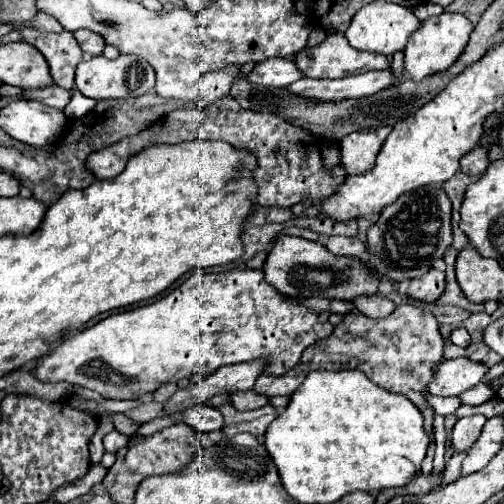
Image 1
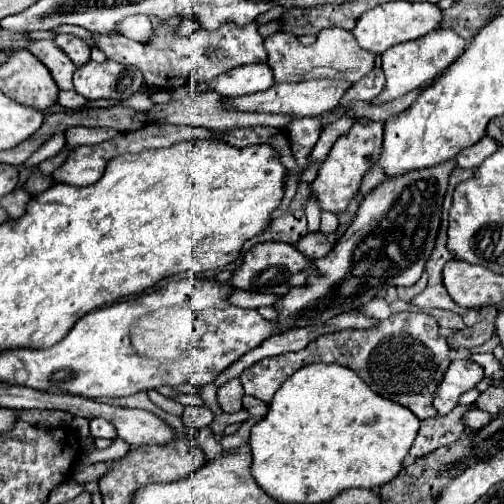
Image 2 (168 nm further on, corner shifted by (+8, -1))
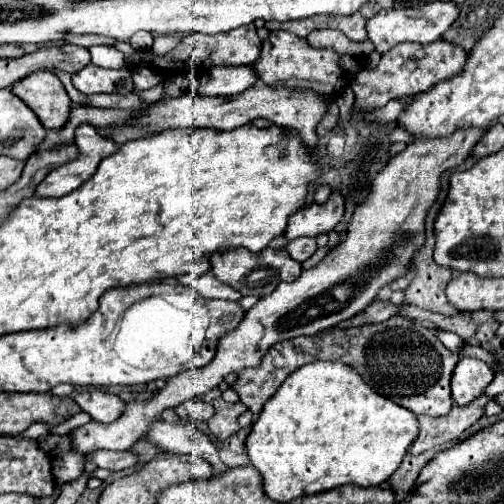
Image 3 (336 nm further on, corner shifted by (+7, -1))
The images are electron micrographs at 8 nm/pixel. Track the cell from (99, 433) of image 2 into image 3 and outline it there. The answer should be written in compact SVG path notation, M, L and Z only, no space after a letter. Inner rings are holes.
M91 390L91 392L81 392L75 396L75 402L83 412L87 412L95 422L99 424L111 424L115 422L127 408L127 404L115 396L107 394L101 390Z

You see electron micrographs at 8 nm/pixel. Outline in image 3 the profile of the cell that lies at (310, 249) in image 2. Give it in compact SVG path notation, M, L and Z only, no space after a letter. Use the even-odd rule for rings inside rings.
M295 238L287 244L289 256L295 258L297 262L305 262L309 256L313 256L315 250L317 250L315 238Z

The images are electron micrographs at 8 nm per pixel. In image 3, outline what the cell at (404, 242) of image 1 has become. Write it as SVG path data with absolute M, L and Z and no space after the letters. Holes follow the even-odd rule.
M461 130L453 134L453 138L415 140L403 152L393 156L375 176L367 198L355 208L345 240L331 248L317 266L303 270L297 282L281 282L281 286L269 296L263 296L251 310L247 310L241 326L237 326L229 338L219 342L217 354L209 366L173 376L167 386L147 402L129 402L125 416L109 426L91 420L73 430L73 448L81 454L89 454L97 448L129 450L149 428L149 422L161 418L163 410L175 408L219 386L229 372L257 366L273 344L297 336L313 336L363 312L383 286L389 286L411 270L415 254L425 246L425 216L441 192L441 174L463 164L483 134L485 130Z

